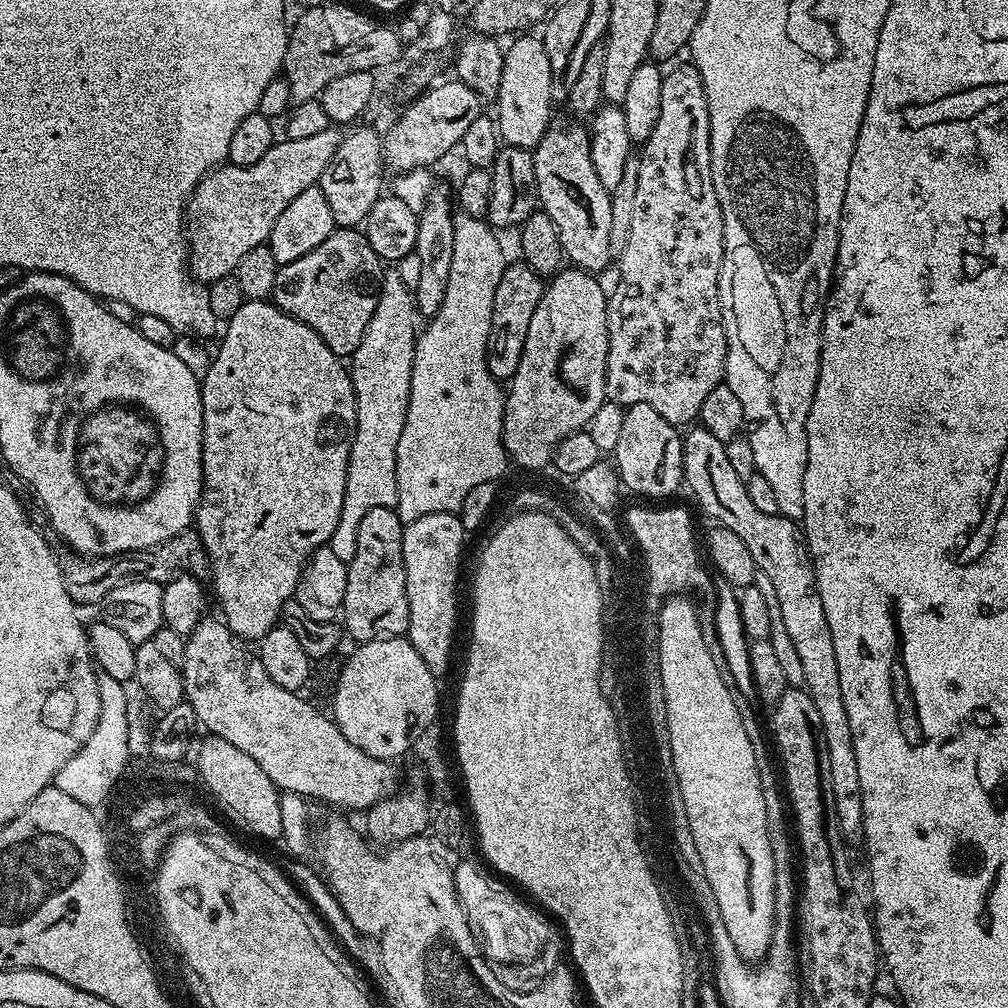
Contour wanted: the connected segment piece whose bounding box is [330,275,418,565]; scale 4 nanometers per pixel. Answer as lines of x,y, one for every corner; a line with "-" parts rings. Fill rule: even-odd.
395,275
390,282
392,286
388,279
381,279
378,306
374,306
374,314
366,326
362,342
358,342
358,350
354,350
350,357
350,375
356,399
356,433
352,435
350,446
342,514
330,541
334,555
342,558
346,565
352,561
354,549
358,547
358,525
362,523
362,518
375,508
395,508
398,498
396,455
410,402
418,313
413,289
407,288
402,278

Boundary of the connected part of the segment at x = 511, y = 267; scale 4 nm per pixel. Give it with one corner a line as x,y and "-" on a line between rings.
523,262
509,263
502,278
498,278
488,335
488,369
495,380
511,381
512,375
518,370
518,362
522,362
522,350
526,346
526,330
530,330
530,318
534,318
534,310
538,310
538,302
542,302
545,287
545,277
539,276

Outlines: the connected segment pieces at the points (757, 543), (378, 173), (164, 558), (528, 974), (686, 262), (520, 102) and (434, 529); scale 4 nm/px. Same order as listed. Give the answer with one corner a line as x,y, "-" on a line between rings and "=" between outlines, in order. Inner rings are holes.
699,426
689,427
682,439
686,488
696,495
701,510
710,519
716,520
712,522
726,530
734,530
734,534
742,538
758,571
767,574
774,585
782,613
782,626
786,626
786,634
790,634
790,642
794,642
794,650
802,661
803,687
822,717
826,758
830,758
830,790
834,790
836,827
845,841
859,841
864,831
864,811
862,782
858,782
858,758
854,754
854,734
850,730
850,718
846,718
846,702
842,702
842,681
838,679
838,658
834,658
834,638
826,622
826,610
822,610
822,598
818,594
804,529
797,521
785,516
762,514
762,510
750,502
745,481
734,474
726,459
725,441
714,438
710,430
=
353,127
345,135
344,141
340,143
338,150
334,150
334,158
330,158
318,181
322,194
326,194
330,214
334,214
336,228
359,229
368,219
370,210
374,210
374,202
380,200
386,188
386,165
382,159
384,145
381,133
376,133
372,128
360,127
=
185,530
180,535
142,552
133,552
122,556
107,558
81,558
79,555
69,555
69,560
63,561
66,590
77,606
84,604
99,605
104,595
123,584
135,580
158,582
162,586
175,576
191,574
197,578
203,577
209,571
208,553
205,552
200,535
195,530
=
461,859
454,874
456,897
468,915
468,925
476,933
484,958
491,964
494,974
516,992
529,992
556,971
561,963
562,940
527,899
519,900
511,887
503,888
499,884
501,881
496,880
491,880
478,863
=
687,66
688,68
676,68
673,72
670,70
664,72
664,81
662,82
662,114
658,114
658,123
654,126
654,134
650,134
650,138
642,146
639,153
640,169
638,170
638,190
634,197
634,215
630,226
630,242
626,242
626,250
619,253
620,260
620,281
616,284
616,289
611,289
608,296
608,353
606,354
606,382
604,383
604,394
607,403
619,404
627,406
630,404
645,404
646,406
654,406
654,410
658,410
658,414
662,414
662,418
666,418
666,422
677,426
688,426
699,417
702,410
702,401
710,394
710,390
714,390
714,386
718,386
724,380
724,363
726,362
726,354
728,353
728,343
726,342
726,330
722,322
722,310
720,309
720,291
718,290
718,282
720,281
720,267
722,266
722,258
724,257
724,215
722,214
722,206
718,202
718,194
714,190
714,182
712,181
712,155
710,154
710,118
708,117
708,103
706,102
706,90
702,86
702,78
698,74
695,66
=
520,34
515,37
516,40
512,45
507,45
506,51
504,53
504,65
502,66
502,86
498,90
496,99
494,101
494,107
496,107
496,112
494,111
494,119
496,121
496,127
500,134
500,139
505,145
510,147
520,147
529,150
535,149
536,143
541,140
541,138
546,134
549,124
553,123
554,116
552,116
552,103
554,103
554,97
552,95
552,75
550,74
550,58
546,58
546,46
544,45
543,39
539,35
536,36
524,36
528,34
=
455,512
426,514
407,525
402,538
406,562
406,598
410,606
410,626
406,639
422,654
430,671
443,674
452,656
452,635
456,632
456,583
460,580
460,555
466,533

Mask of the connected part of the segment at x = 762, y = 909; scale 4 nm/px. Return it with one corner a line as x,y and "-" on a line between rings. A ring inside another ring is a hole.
676,594
664,601
660,612
657,650
662,656
662,686
674,774
681,788
690,834
694,834
694,844
698,846
704,873
712,876
710,890
716,892
718,907
730,937
744,960
760,962
765,959
778,928
776,863
768,837
766,798
762,798
762,782
758,778
754,746
750,746
750,737
746,735
744,716
738,714
738,706
734,706
732,697
733,689
722,682
722,674
718,674
717,661
712,657
709,641
704,640
707,640
706,634
700,628
695,603
687,595

